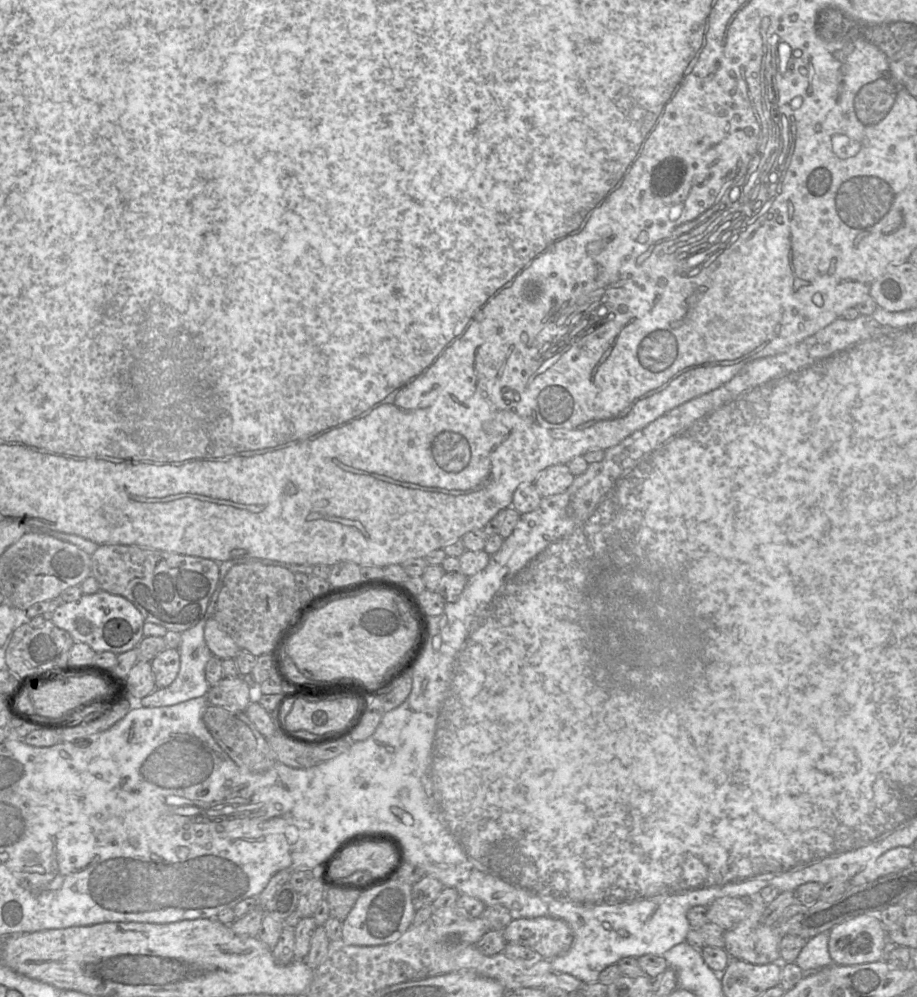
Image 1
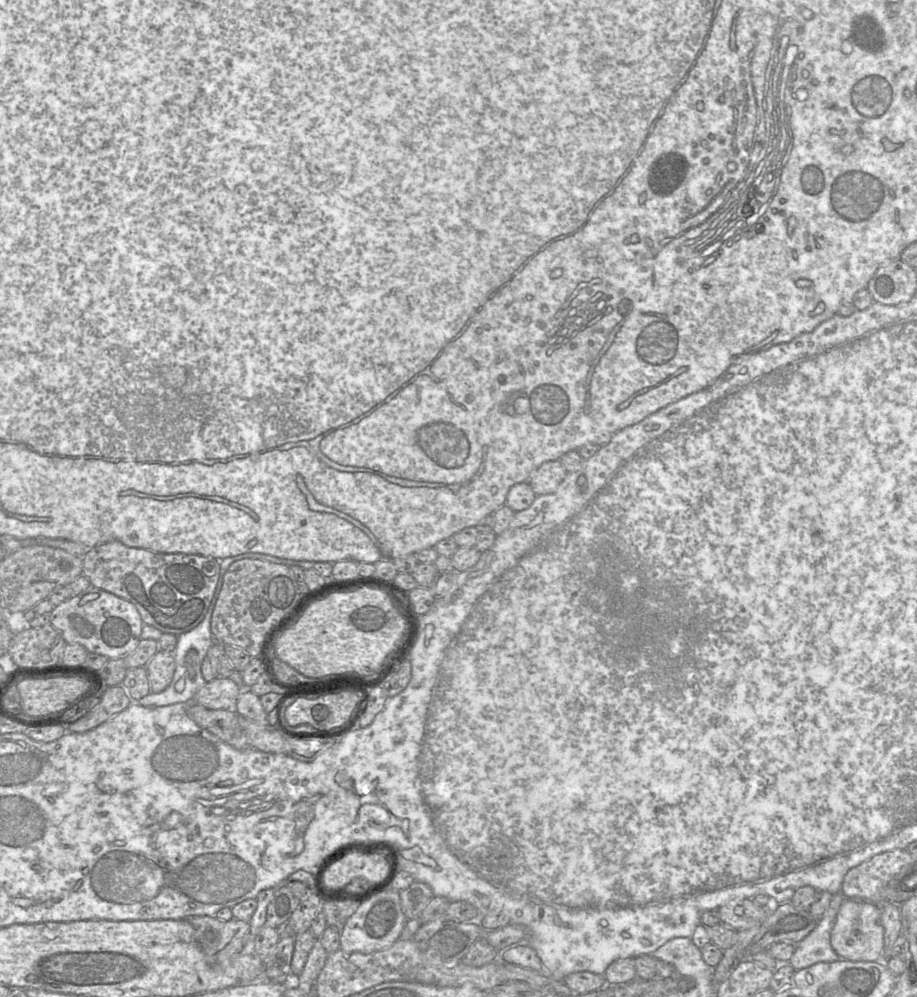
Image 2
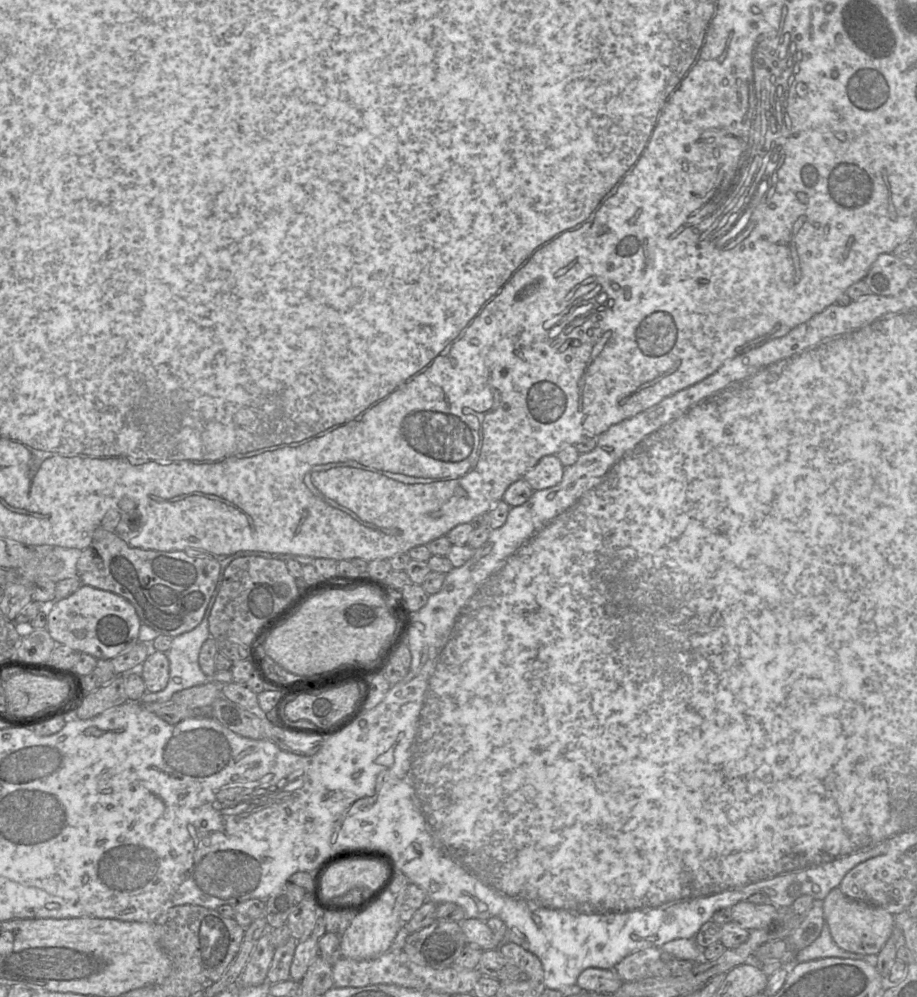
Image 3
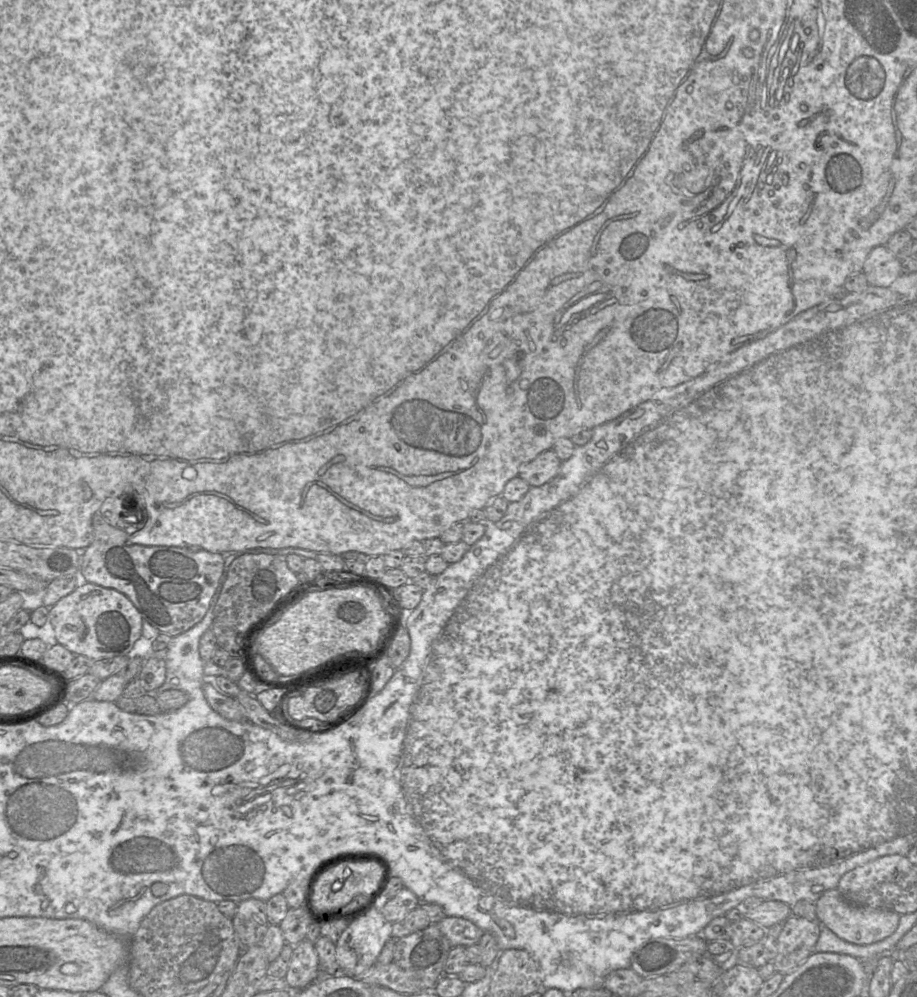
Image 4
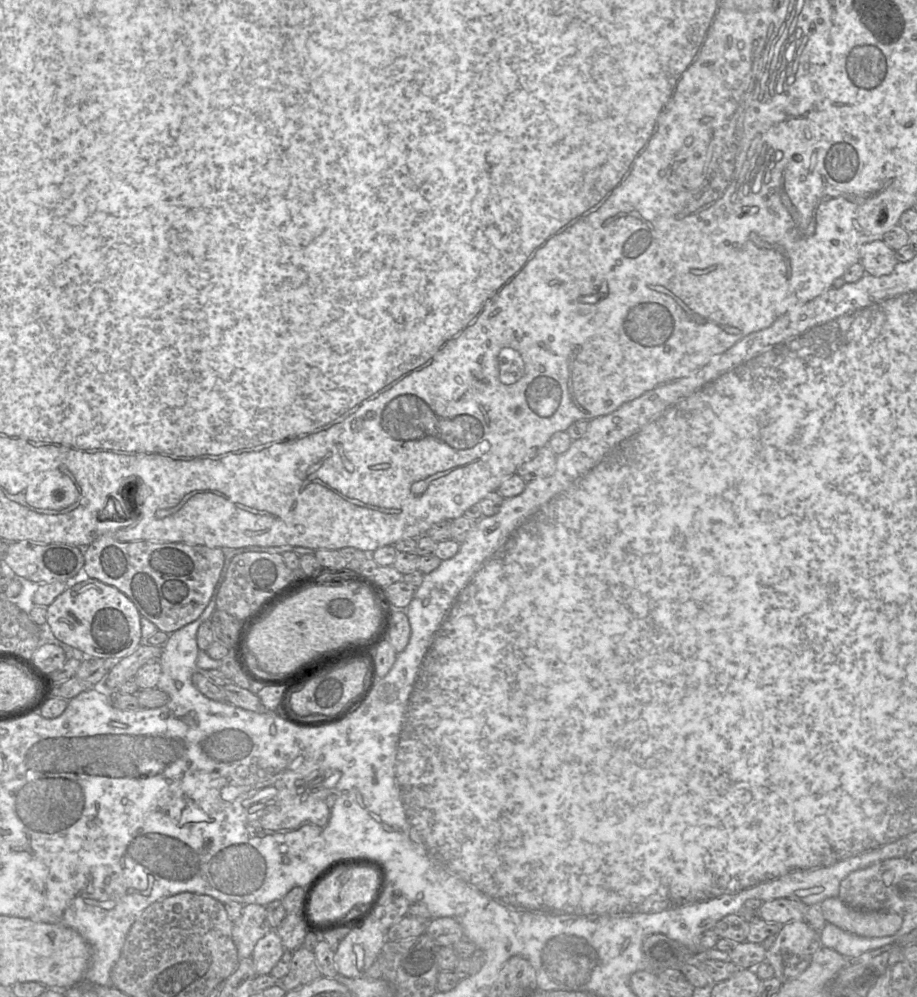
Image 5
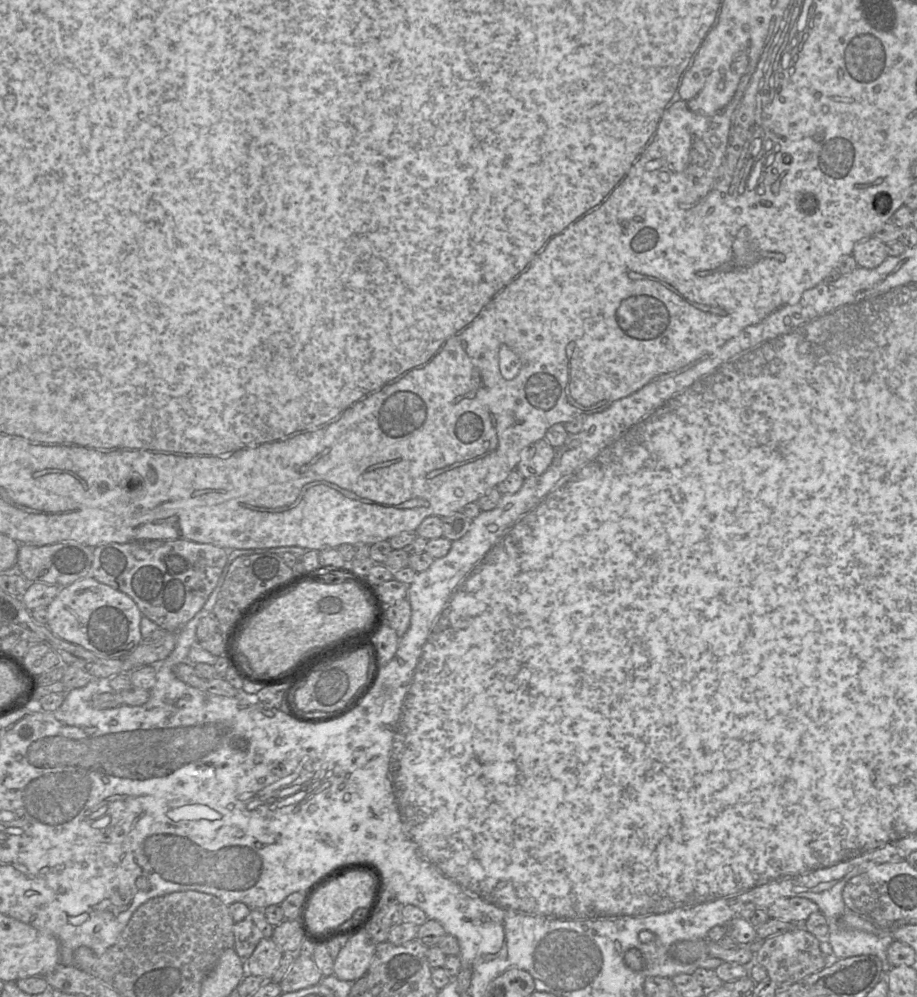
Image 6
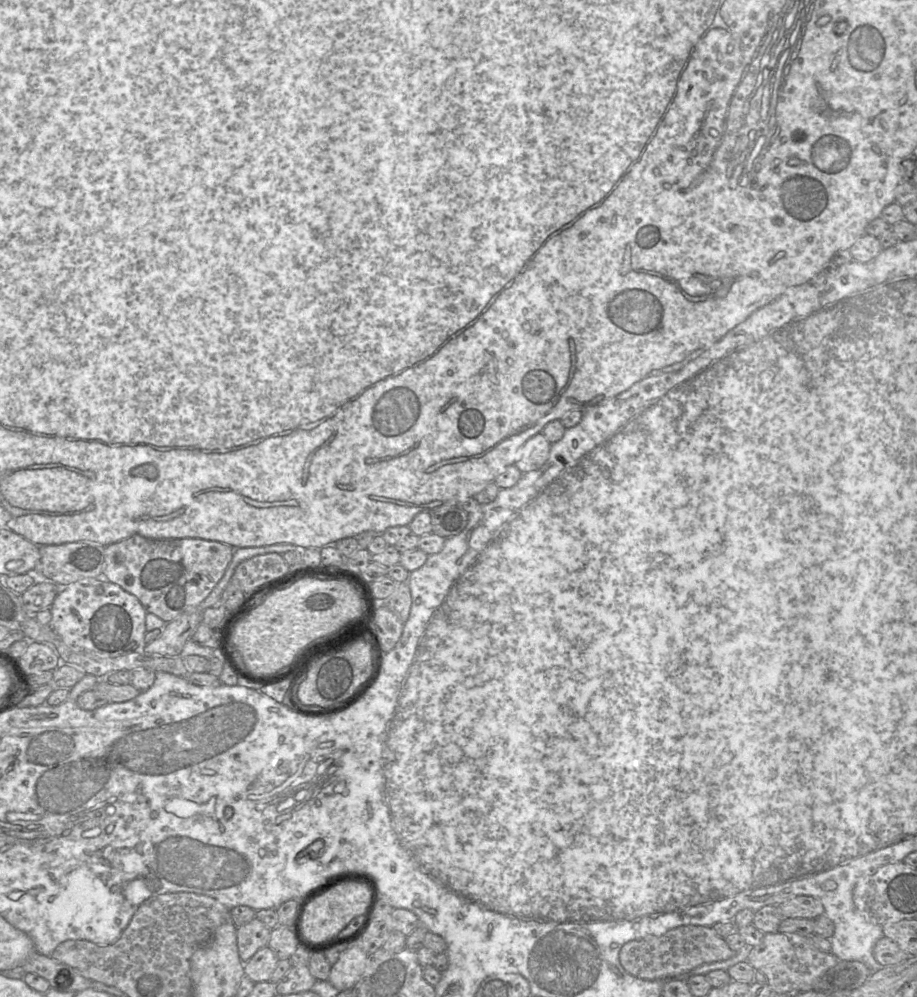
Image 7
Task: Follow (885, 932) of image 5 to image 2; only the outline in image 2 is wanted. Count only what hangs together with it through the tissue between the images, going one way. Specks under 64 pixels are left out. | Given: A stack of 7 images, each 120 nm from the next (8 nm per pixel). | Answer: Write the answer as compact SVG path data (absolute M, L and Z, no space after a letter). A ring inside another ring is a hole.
M844 899L830 933L830 944L840 960L879 961L884 951L884 928L881 907L869 901Z

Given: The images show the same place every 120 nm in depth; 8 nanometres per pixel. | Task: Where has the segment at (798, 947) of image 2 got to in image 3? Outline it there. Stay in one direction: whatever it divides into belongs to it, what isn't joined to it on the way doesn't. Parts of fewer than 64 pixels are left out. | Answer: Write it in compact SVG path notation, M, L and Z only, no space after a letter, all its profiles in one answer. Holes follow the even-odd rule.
M824 921L821 933L818 938L795 955L795 963L802 963L827 957L863 960L876 966L878 956L860 955L844 951L834 942L830 934L829 926Z

